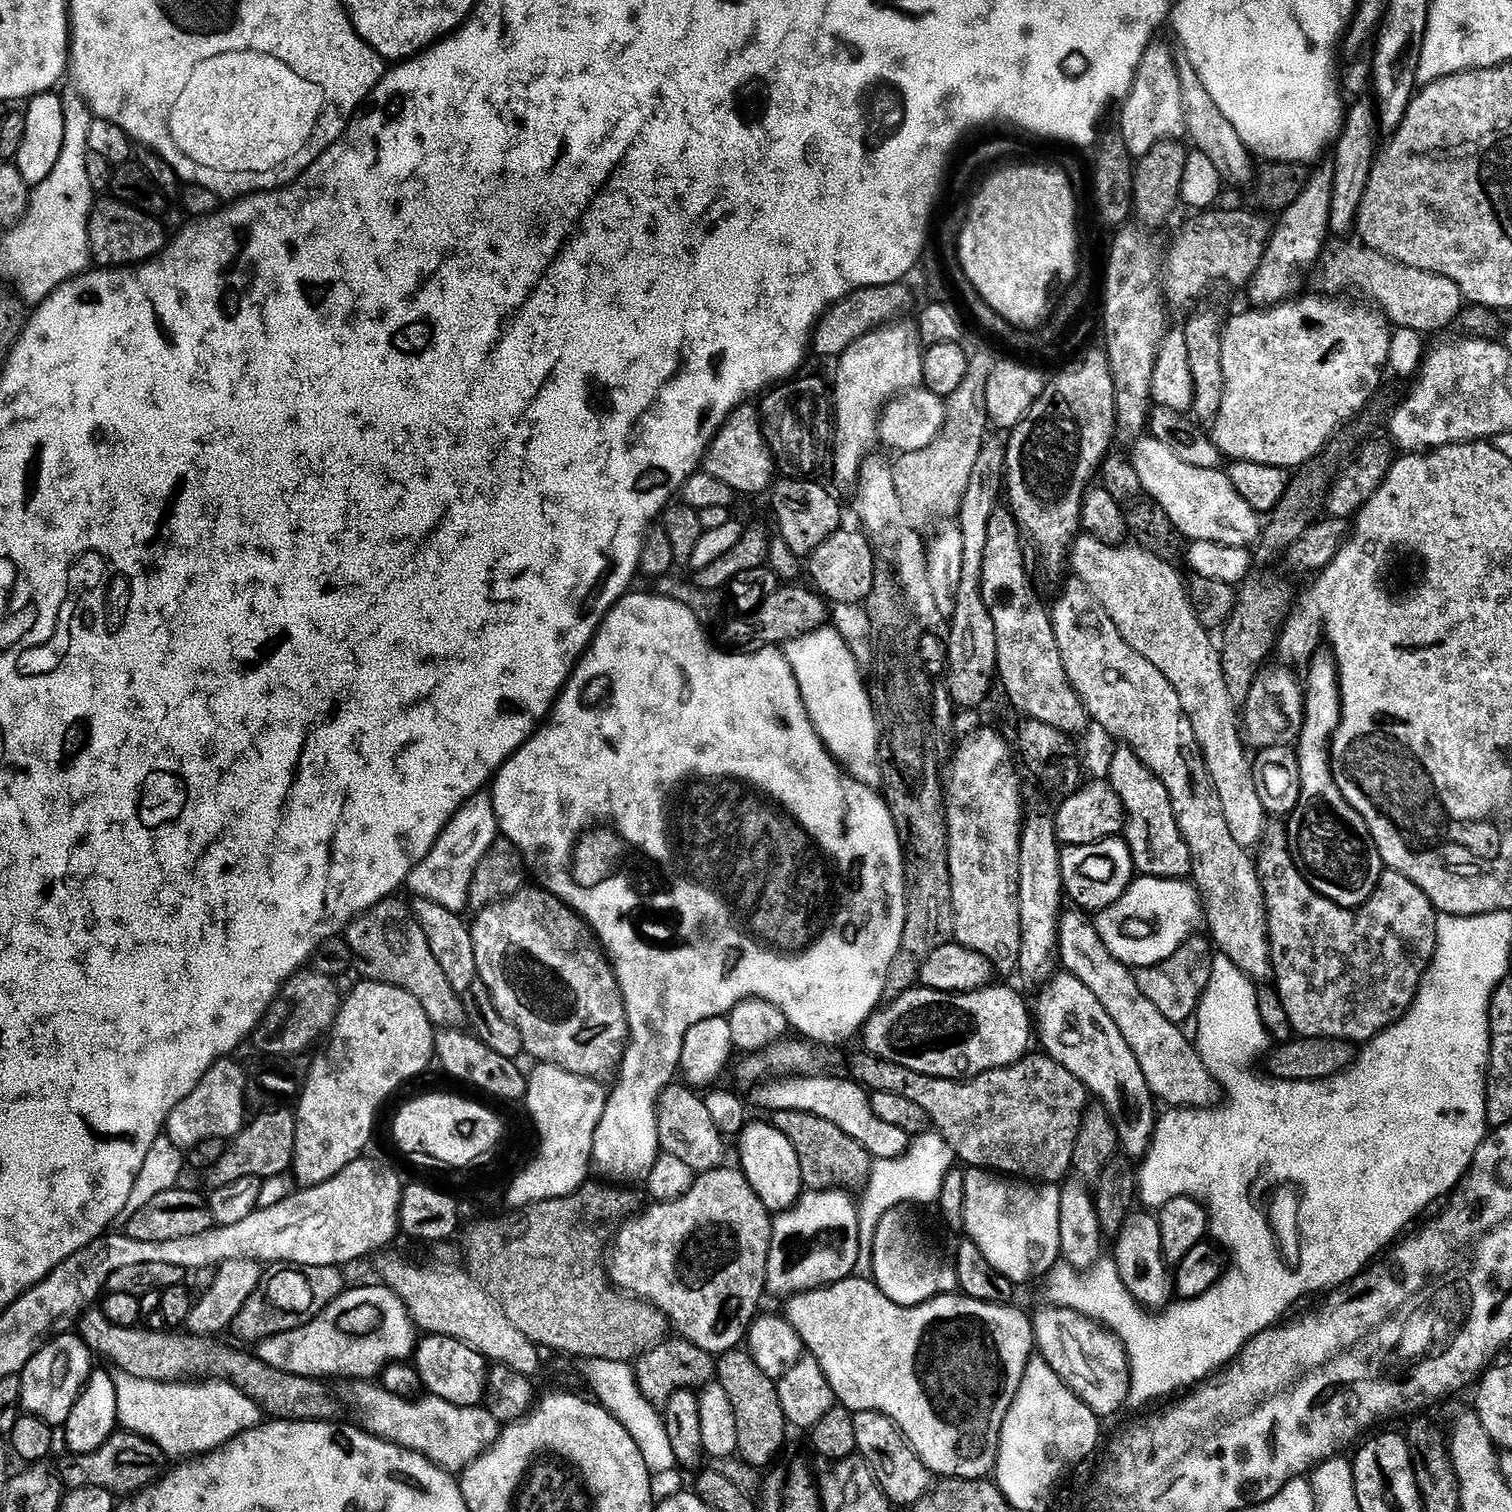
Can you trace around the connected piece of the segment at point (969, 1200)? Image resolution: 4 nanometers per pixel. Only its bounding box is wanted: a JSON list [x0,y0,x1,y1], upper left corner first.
[963,1168,1061,1286]

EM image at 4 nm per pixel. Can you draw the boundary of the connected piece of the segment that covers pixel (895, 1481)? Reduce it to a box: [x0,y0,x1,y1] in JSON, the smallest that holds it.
[854,1411,934,1506]

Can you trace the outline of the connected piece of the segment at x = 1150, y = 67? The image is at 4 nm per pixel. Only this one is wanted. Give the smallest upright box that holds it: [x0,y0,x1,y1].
[1120,42,1185,158]

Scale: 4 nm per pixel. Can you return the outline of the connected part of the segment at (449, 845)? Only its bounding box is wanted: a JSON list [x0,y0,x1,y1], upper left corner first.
[406,794,500,913]

